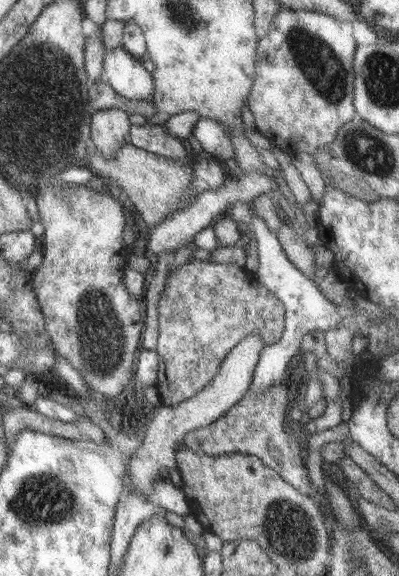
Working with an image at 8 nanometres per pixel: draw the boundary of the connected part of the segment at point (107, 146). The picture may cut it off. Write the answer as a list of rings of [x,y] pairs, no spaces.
[[[96,110],[89,123],[93,149],[103,157],[113,157],[115,149],[128,141],[131,125],[129,113],[125,110]]]

